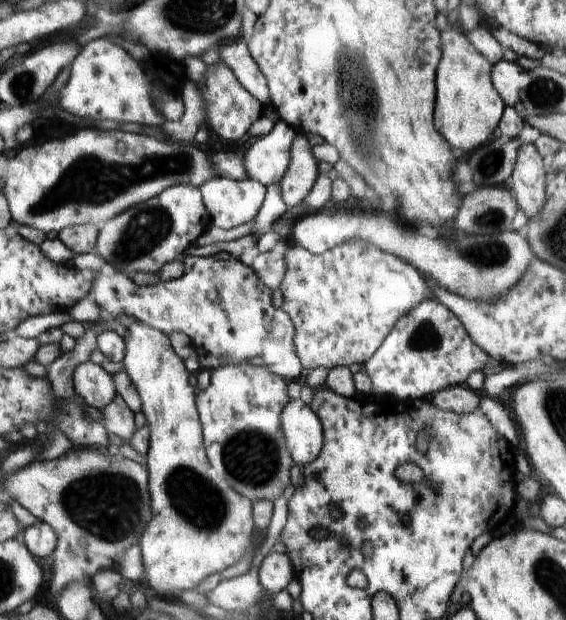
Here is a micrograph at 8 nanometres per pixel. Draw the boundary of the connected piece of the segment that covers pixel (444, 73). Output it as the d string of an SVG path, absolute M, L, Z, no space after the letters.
M454 26L442 36L446 36L446 56L442 56L442 68L438 68L436 127L462 157L488 142L498 128L505 101L494 88L493 65L472 46L472 42L454 30Z

